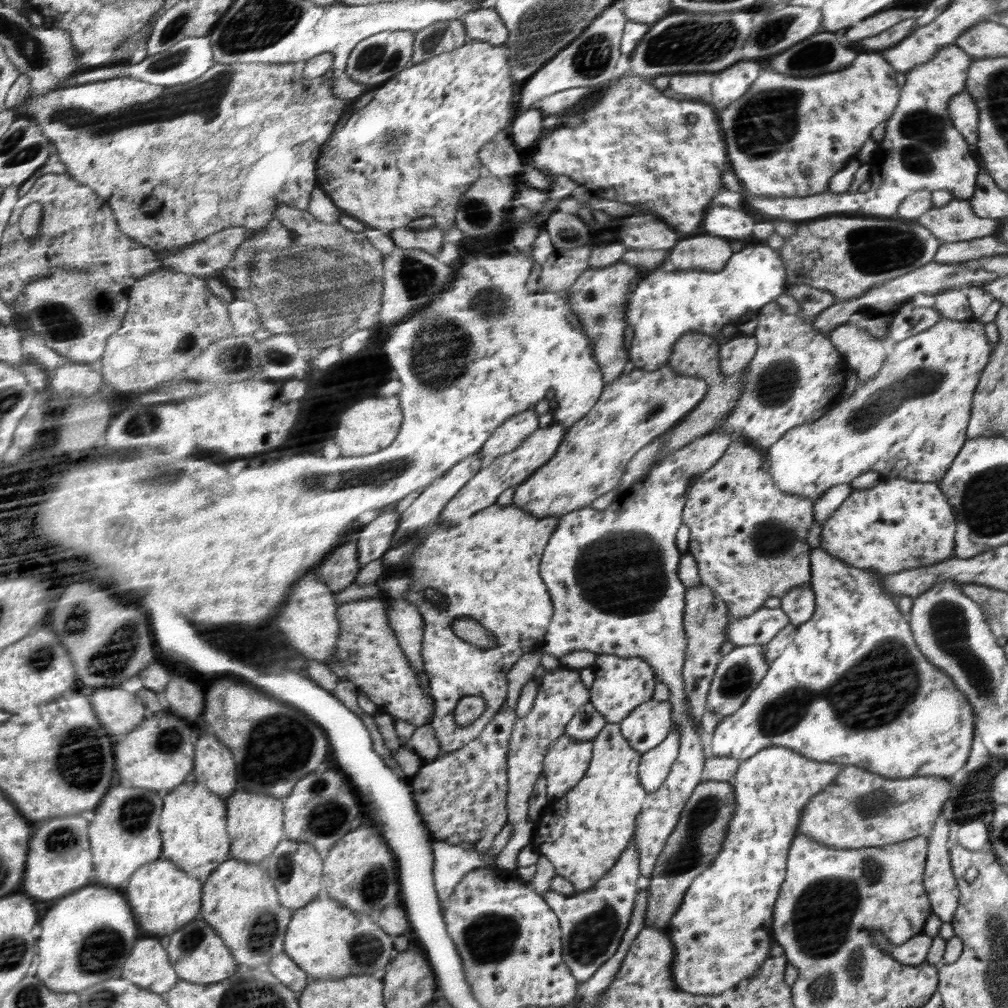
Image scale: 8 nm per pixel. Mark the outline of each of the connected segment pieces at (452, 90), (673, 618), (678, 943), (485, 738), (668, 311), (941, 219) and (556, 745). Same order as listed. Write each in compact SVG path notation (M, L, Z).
M474 40L456 51L434 56L417 65L413 64L412 67L400 71L396 78L377 86L374 89L372 100L358 112L352 113L350 118L346 120L346 124L321 148L319 159L316 161L317 186L332 199L332 202L342 212L357 218L365 223L368 228L380 229L386 234L423 216L432 216L435 219L434 226L436 227L444 228L444 230L452 229L456 224L455 218L458 214L459 203L478 179L478 172L480 172L479 152L500 131L505 130L504 126L510 122L510 118L514 114L514 106L516 106L516 102L514 102L514 78L510 76L509 60L509 45L506 41L502 45L492 45L487 41Z
M719 431L702 435L695 442L688 443L688 446L666 455L658 465L652 467L649 474L623 489L606 510L584 507L560 517L558 529L547 544L539 568L554 601L554 618L551 619L546 641L540 648L542 652L558 658L577 650L614 654L622 658L636 656L646 660L654 670L657 682L666 684L671 690L669 700L673 705L672 724L680 728L680 749L666 780L656 791L646 794L642 810L644 814L636 822L634 844L640 856L640 873L644 878L654 874L660 851L664 849L668 837L674 831L684 805L691 798L694 788L703 781L700 776L703 776L702 768L705 768L704 750L698 736L699 724L692 720L688 696L684 691L683 666L688 641L684 633L683 618L687 585L679 578L683 554L678 547L678 533L683 526L683 509L686 507L691 486L700 475L711 470L723 458L736 438L737 436L729 432Z
M780 746L760 751L741 763L739 771L731 780L735 788L737 810L732 815L723 848L711 866L692 880L667 932L675 944L672 968L677 988L696 996L720 996L720 993L749 981L767 962L773 942L775 903L778 902L787 876L787 859L790 858L791 844L798 834L800 815L812 798L835 782L842 768L842 765L812 760Z
M499 709L486 730L472 742L456 752L440 754L417 772L412 782L412 788L416 788L414 802L436 840L474 847L484 836L496 836L504 828L508 790L506 753L515 720L515 709Z
M769 245L744 246L726 262L720 272L710 271L664 271L656 268L643 274L634 290L630 292L629 304L626 305L626 326L633 327L633 340L628 350L630 361L636 369L655 371L667 364L675 350L676 342L683 338L688 331L714 335L718 331L730 331L733 326L746 314L746 311L758 311L768 302L777 300L785 292L784 279L786 272L782 260L778 258L777 250Z
M953 198L944 206L932 207L915 219L924 228L931 229L943 243L956 243L996 235L1003 226L1001 219L985 219L975 215L971 199Z
M564 734L552 743L541 773L546 778L550 802L552 798L562 798L583 779L593 754L593 741L576 740Z

